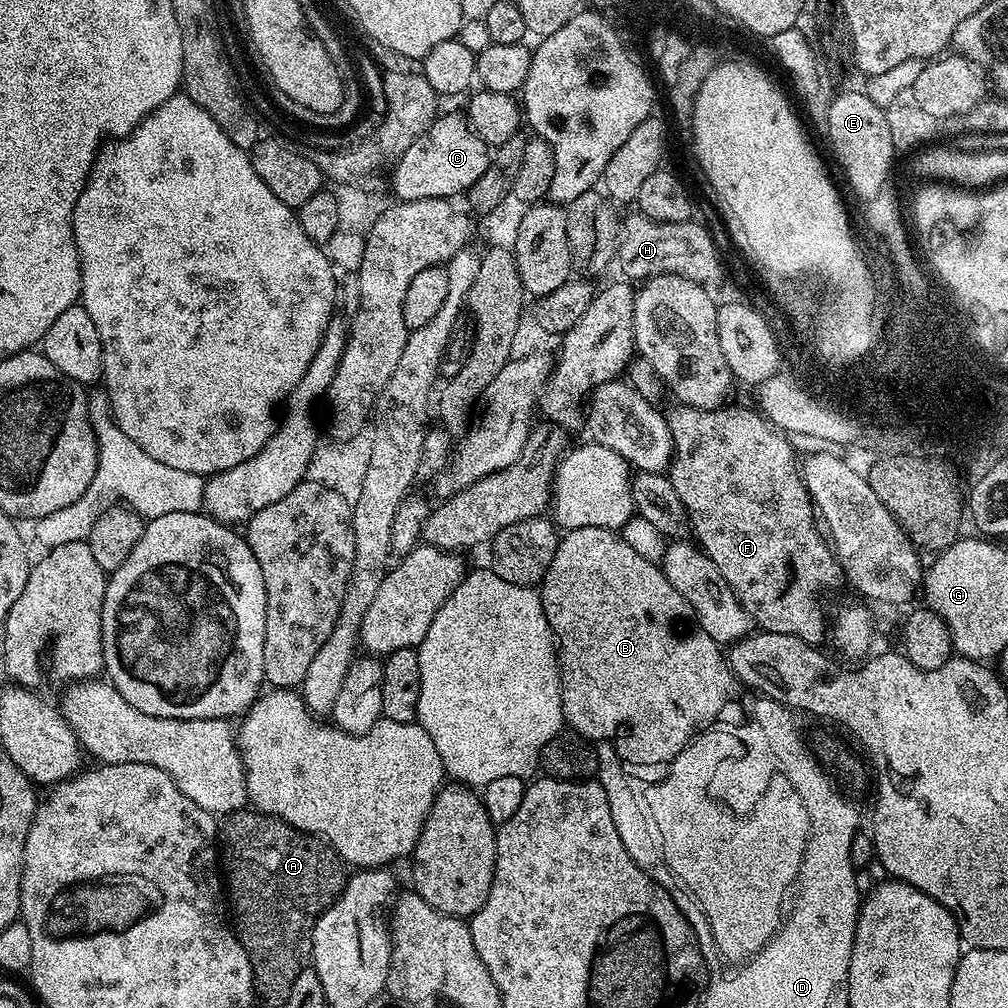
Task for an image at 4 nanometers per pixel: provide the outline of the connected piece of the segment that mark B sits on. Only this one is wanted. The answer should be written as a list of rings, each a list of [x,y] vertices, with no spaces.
[[[586,526],[585,528],[574,528],[565,531],[560,536],[560,544],[556,547],[554,562],[546,570],[544,579],[538,585],[542,610],[546,614],[546,622],[550,622],[550,630],[556,641],[558,649],[558,659],[560,661],[560,693],[562,694],[562,710],[567,727],[585,740],[593,742],[607,742],[614,746],[617,757],[623,760],[625,765],[630,762],[638,762],[647,766],[661,764],[667,766],[688,744],[688,741],[697,735],[698,730],[711,725],[716,715],[723,713],[733,699],[732,691],[738,688],[738,681],[732,673],[732,667],[728,665],[725,653],[721,645],[706,634],[696,623],[696,616],[692,608],[670,586],[670,578],[666,578],[663,567],[657,561],[642,558],[634,546],[630,546],[624,541],[623,535],[619,531],[610,528],[595,528]]]

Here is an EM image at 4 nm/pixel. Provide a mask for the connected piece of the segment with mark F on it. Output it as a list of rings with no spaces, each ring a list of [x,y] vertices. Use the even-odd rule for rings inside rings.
[[[682,403],[675,407],[666,412],[674,449],[666,475],[686,506],[688,519],[692,521],[692,536],[698,546],[712,559],[714,566],[722,570],[722,578],[726,578],[730,590],[734,590],[742,606],[763,631],[790,634],[807,644],[823,645],[826,616],[824,620],[820,591],[841,579],[842,569],[814,519],[812,498],[804,485],[798,460],[796,464],[796,449],[787,435],[776,425],[769,424],[755,407],[702,410]]]

